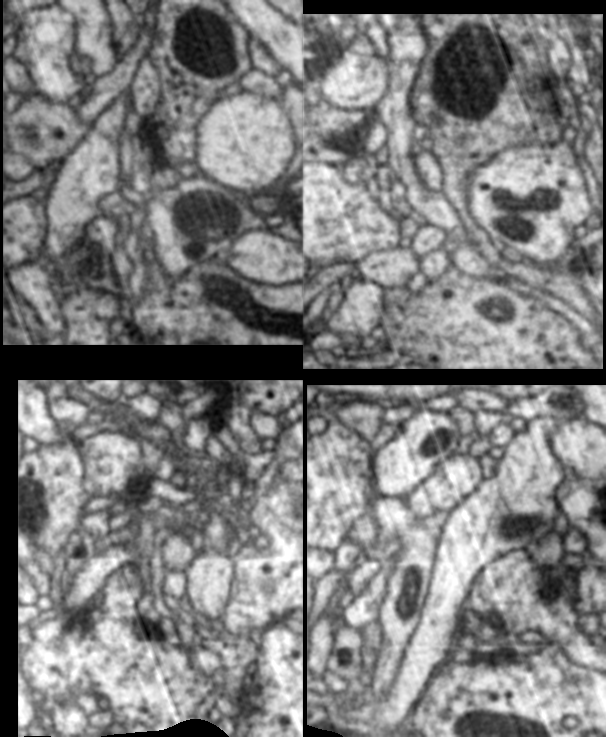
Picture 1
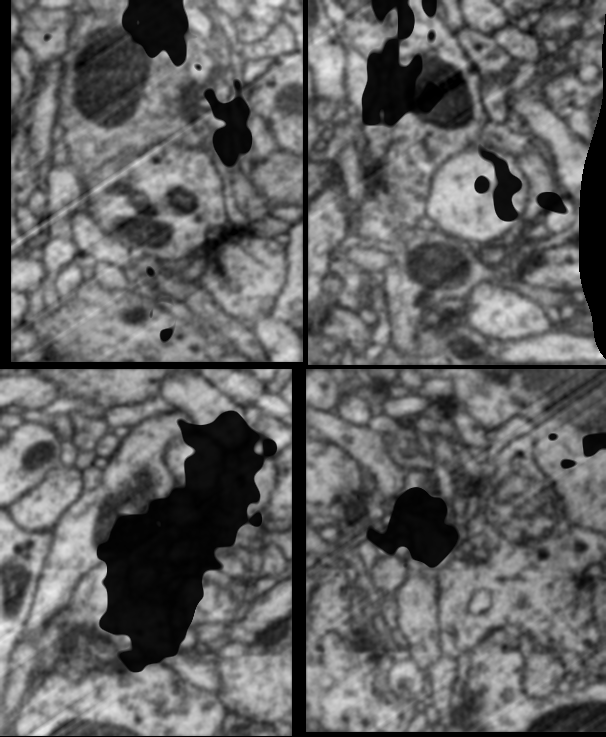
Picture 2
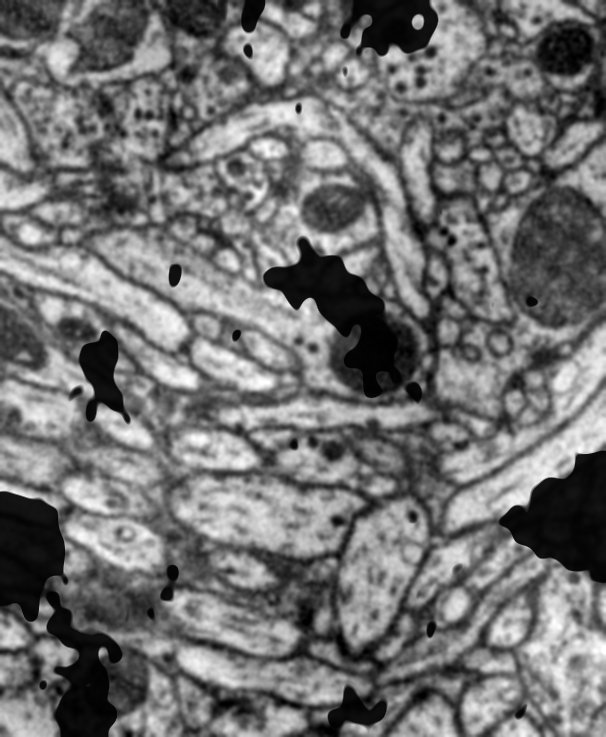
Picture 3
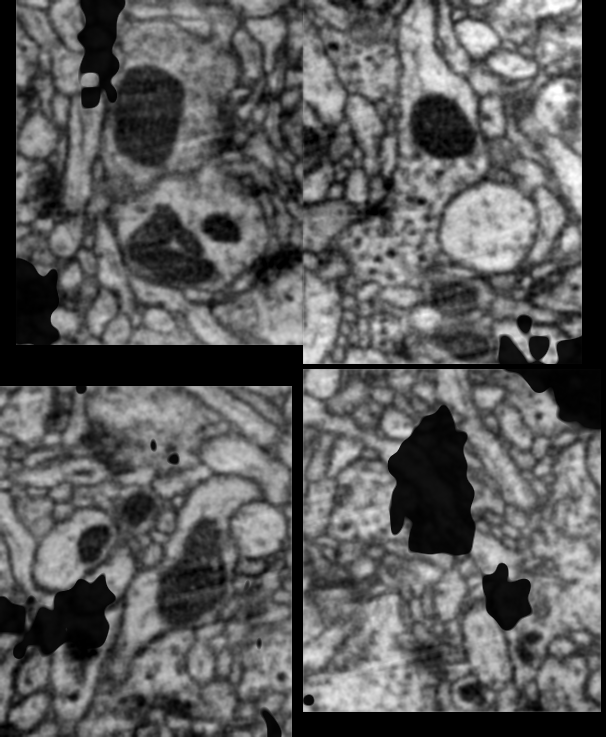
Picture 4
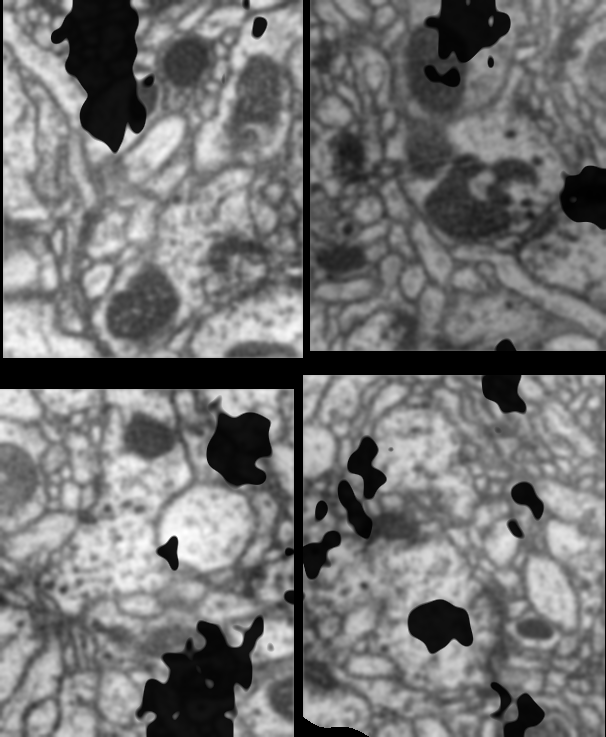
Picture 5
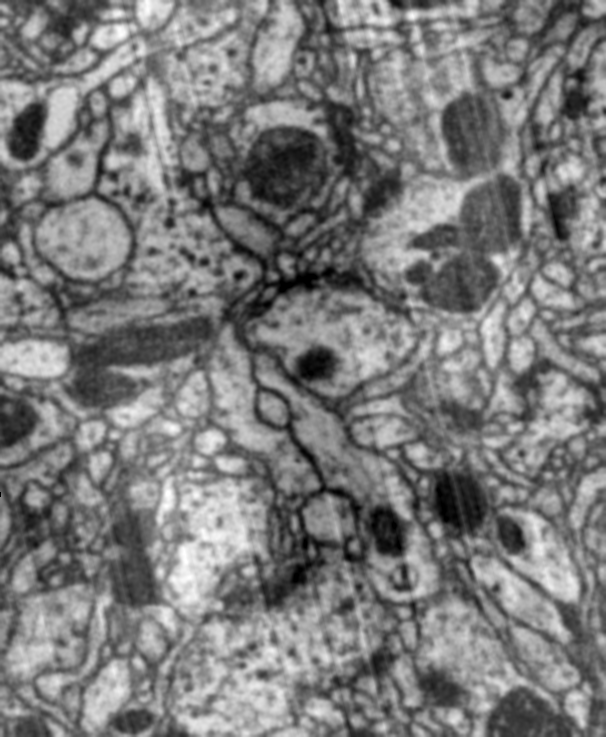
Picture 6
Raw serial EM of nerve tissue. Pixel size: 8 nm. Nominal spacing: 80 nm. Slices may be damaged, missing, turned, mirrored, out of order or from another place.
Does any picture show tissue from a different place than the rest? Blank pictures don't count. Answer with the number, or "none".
3

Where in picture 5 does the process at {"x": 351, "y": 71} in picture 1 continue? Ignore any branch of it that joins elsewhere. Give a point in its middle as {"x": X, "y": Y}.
{"x": 334, "y": 111}

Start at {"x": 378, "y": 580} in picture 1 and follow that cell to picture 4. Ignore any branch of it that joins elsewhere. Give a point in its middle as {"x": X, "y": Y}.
{"x": 29, "y": 712}

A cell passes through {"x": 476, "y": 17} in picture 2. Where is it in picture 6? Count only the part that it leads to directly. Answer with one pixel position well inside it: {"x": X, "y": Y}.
{"x": 106, "y": 36}

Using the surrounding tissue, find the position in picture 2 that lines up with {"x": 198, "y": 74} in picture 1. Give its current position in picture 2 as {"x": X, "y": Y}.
{"x": 431, "y": 124}

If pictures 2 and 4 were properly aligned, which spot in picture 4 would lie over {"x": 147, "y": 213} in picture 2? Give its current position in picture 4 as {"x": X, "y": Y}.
{"x": 192, "y": 250}

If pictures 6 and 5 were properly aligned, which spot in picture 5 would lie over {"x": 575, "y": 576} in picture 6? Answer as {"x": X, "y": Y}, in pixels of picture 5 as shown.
{"x": 79, "y": 156}

